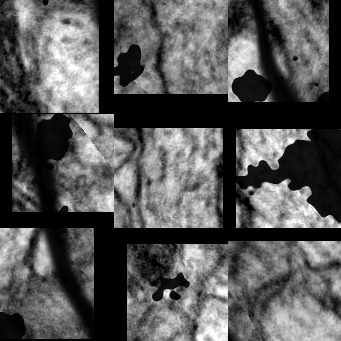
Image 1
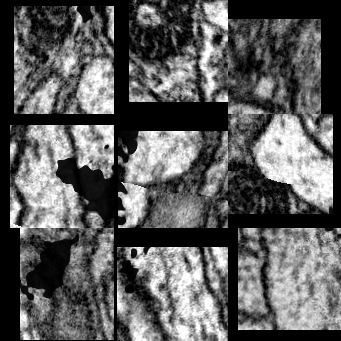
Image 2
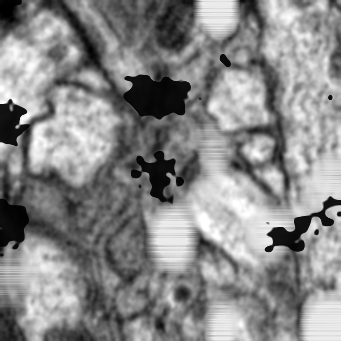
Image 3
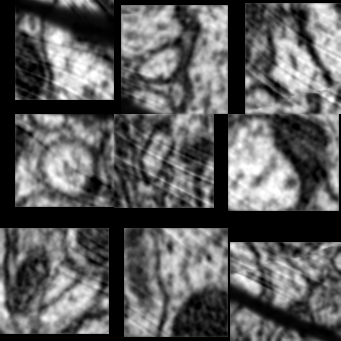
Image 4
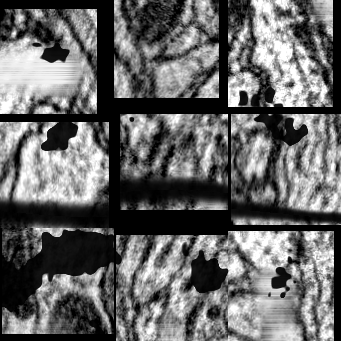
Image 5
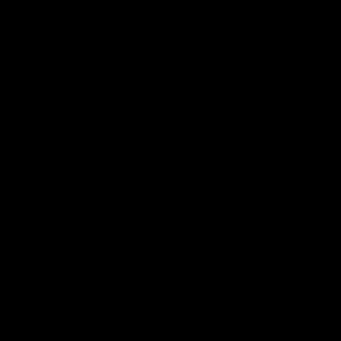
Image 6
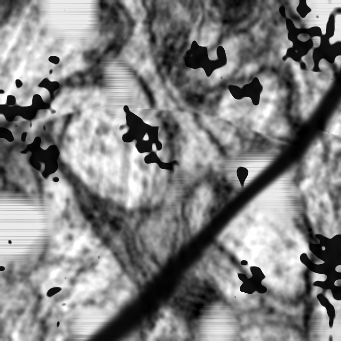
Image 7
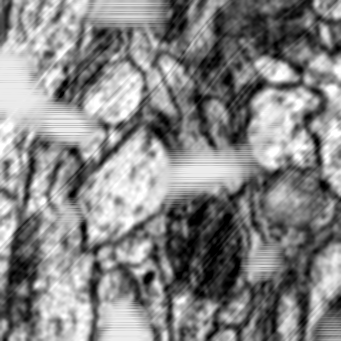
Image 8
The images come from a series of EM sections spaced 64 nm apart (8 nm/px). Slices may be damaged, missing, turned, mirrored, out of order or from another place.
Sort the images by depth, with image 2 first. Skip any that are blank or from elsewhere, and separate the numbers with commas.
2, 8, 1, 3, 5, 4, 7

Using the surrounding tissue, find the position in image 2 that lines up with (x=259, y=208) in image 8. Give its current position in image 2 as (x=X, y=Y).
(x=205, y=221)

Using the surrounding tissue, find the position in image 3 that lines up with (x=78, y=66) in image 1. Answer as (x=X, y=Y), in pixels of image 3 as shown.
(x=55, y=299)

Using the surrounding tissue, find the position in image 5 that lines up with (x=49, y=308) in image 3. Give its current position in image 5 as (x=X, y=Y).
(x=64, y=279)

